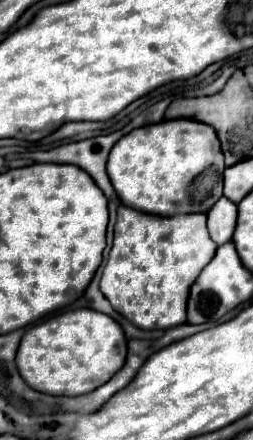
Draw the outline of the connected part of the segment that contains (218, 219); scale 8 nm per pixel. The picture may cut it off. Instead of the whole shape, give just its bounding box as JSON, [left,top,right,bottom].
[207,197,237,245]

